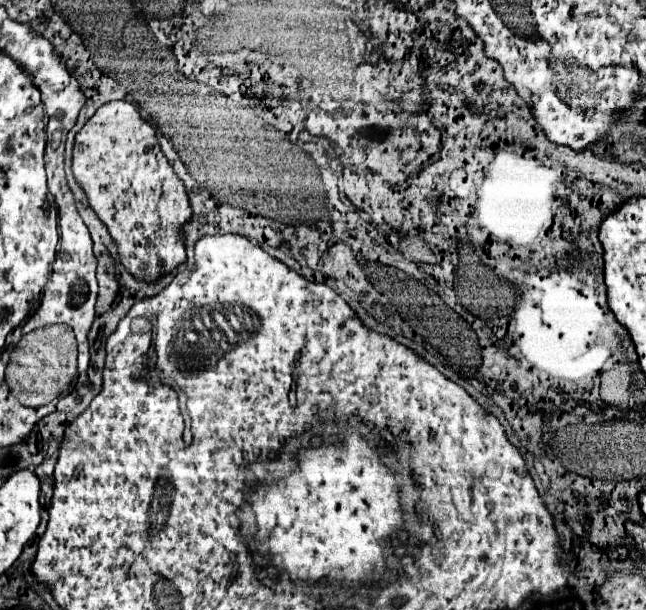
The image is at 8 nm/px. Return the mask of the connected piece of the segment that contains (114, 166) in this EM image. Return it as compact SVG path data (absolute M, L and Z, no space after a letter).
M110 101L86 121L86 125L76 133L74 139L72 171L78 185L84 189L90 207L96 211L96 215L116 241L122 265L134 277L154 281L160 275L172 271L178 263L186 261L186 249L180 243L180 225L192 217L186 189L162 155L160 145L154 137L154 129L140 117L132 103Z

